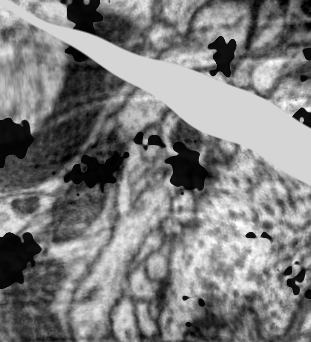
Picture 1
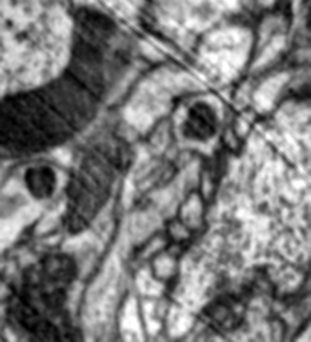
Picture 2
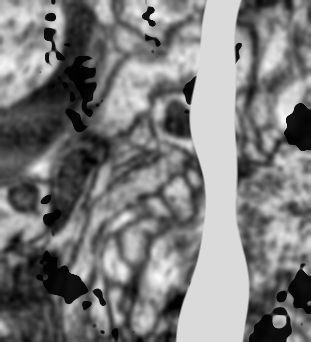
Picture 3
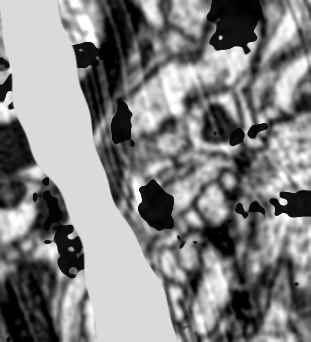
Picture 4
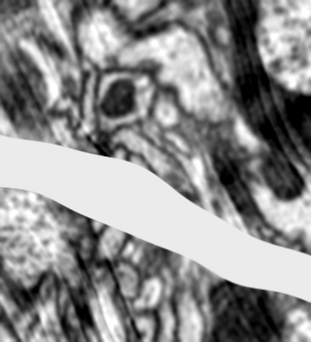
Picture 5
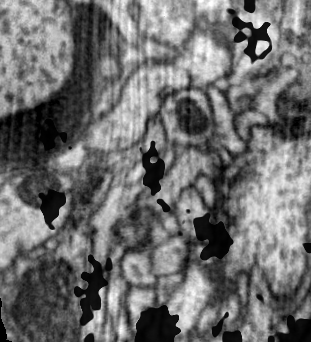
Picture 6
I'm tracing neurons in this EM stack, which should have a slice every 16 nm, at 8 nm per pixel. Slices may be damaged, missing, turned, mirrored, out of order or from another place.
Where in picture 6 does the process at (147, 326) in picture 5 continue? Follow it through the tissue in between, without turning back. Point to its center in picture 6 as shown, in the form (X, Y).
(141, 300)

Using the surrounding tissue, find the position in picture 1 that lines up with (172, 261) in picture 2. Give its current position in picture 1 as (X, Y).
(165, 260)

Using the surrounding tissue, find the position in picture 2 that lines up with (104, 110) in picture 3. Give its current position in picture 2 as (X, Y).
(123, 113)

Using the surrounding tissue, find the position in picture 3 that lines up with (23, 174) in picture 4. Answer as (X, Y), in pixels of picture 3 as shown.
(31, 174)

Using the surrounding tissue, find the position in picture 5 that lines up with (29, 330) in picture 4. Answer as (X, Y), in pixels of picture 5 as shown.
(242, 339)

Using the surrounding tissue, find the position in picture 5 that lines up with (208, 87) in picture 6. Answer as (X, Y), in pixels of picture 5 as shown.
(97, 70)

